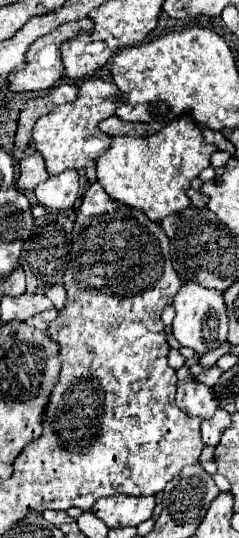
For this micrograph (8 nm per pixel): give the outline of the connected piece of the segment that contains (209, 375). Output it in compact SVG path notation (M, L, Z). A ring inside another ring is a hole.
M212 366L212 368L204 370L204 372L200 372L198 376L194 376L194 380L200 382L200 384L206 384L206 386L212 386L212 384L216 384L216 380L220 378L220 374L222 374L222 370L216 368L216 366Z

